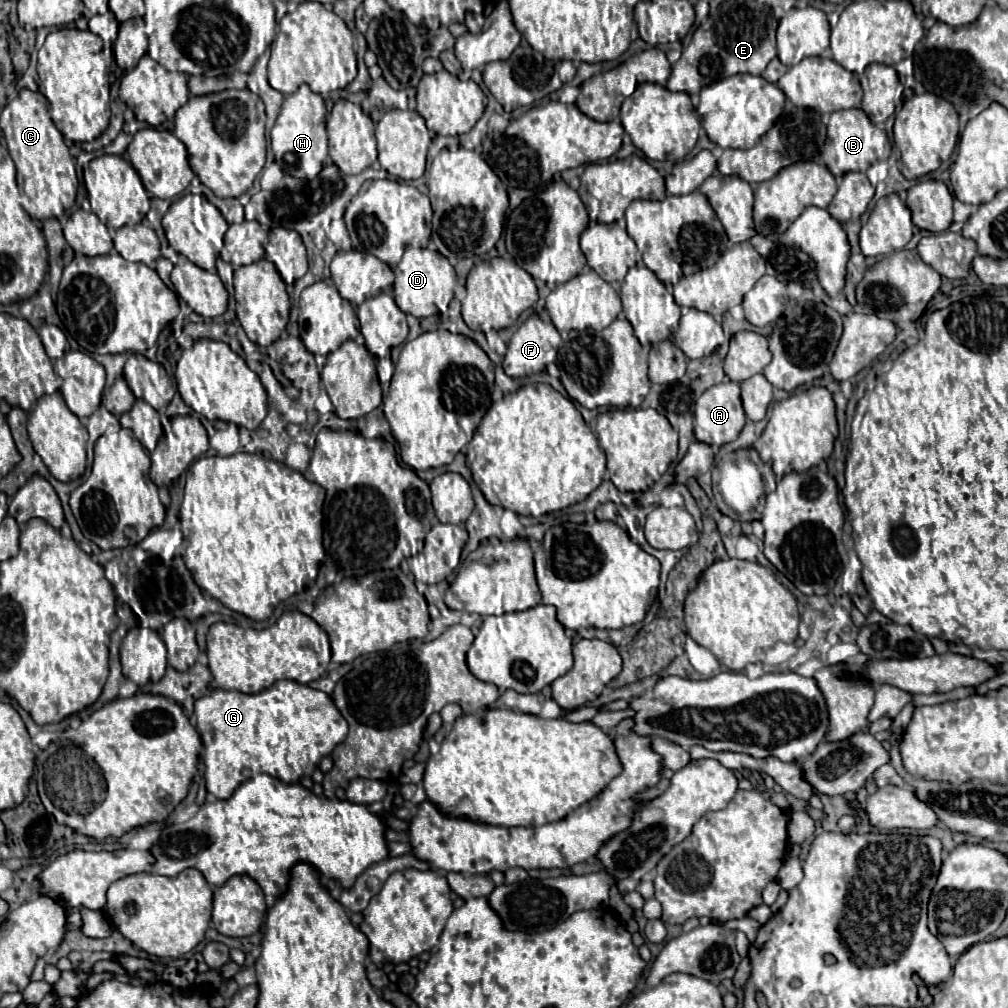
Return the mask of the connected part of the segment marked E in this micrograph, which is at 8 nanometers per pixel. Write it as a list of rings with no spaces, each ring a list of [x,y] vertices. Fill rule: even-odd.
[[[717,6],[709,18],[693,32],[689,46],[683,50],[679,62],[673,66],[667,88],[671,92],[699,92],[703,86],[725,80],[733,74],[759,76],[767,64],[777,56],[775,48],[777,20],[769,6]]]

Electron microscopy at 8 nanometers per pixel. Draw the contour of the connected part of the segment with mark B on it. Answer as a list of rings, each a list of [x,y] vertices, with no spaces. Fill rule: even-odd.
[[[861,108],[837,110],[831,114],[831,120],[827,124],[827,140],[821,156],[825,166],[835,178],[841,178],[847,172],[867,172],[867,168],[873,162],[887,160],[889,154],[891,154],[891,142],[887,134],[881,128],[873,126]]]

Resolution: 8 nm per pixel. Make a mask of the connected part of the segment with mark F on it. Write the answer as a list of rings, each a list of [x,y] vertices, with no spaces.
[[[538,315],[527,318],[509,340],[509,350],[503,358],[503,370],[511,378],[523,378],[545,370],[547,365],[556,361],[558,351],[553,346],[561,346],[561,336],[550,321],[541,320]]]

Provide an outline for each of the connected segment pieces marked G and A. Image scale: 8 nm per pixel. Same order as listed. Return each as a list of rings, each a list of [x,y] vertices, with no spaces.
[[[293,680],[275,682],[275,686],[259,694],[211,690],[195,702],[195,728],[203,740],[207,792],[219,800],[227,800],[239,784],[253,778],[255,774],[269,774],[287,784],[295,784],[303,776],[311,776],[321,758],[329,756],[347,734],[347,722],[335,708],[333,700],[325,692],[313,690]]]
[[[721,382],[717,386],[711,386],[695,404],[695,438],[699,442],[705,442],[709,446],[723,446],[727,442],[733,442],[739,432],[745,426],[745,410],[741,404],[741,388],[737,382]]]

